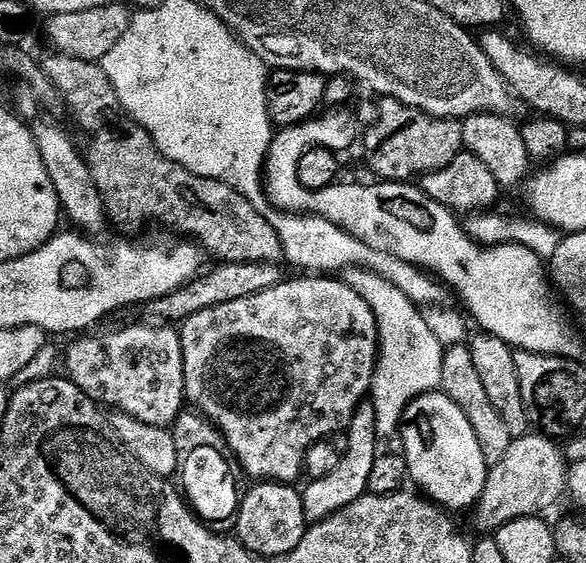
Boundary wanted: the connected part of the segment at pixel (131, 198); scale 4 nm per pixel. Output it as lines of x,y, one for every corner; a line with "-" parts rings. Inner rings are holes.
57,52
47,53
47,58
40,62
40,70
47,74
50,82
62,94
75,124
91,138
84,146
84,157
91,176
102,197
107,219
119,226
119,231
134,236
137,230
145,228
149,222
158,226
167,226
175,230
178,236
185,236
201,246
210,257
214,256
219,263
224,262
277,262
283,259
281,240
273,226
260,213
255,203
248,201
242,193
236,192
230,185
212,180
204,176
196,176
188,172
182,165
176,164
158,151
158,146
150,138
150,133
137,124
129,124
122,130
122,122
118,118
100,115
94,101
102,102
108,98
106,74
97,62
76,60
72,56
64,56

